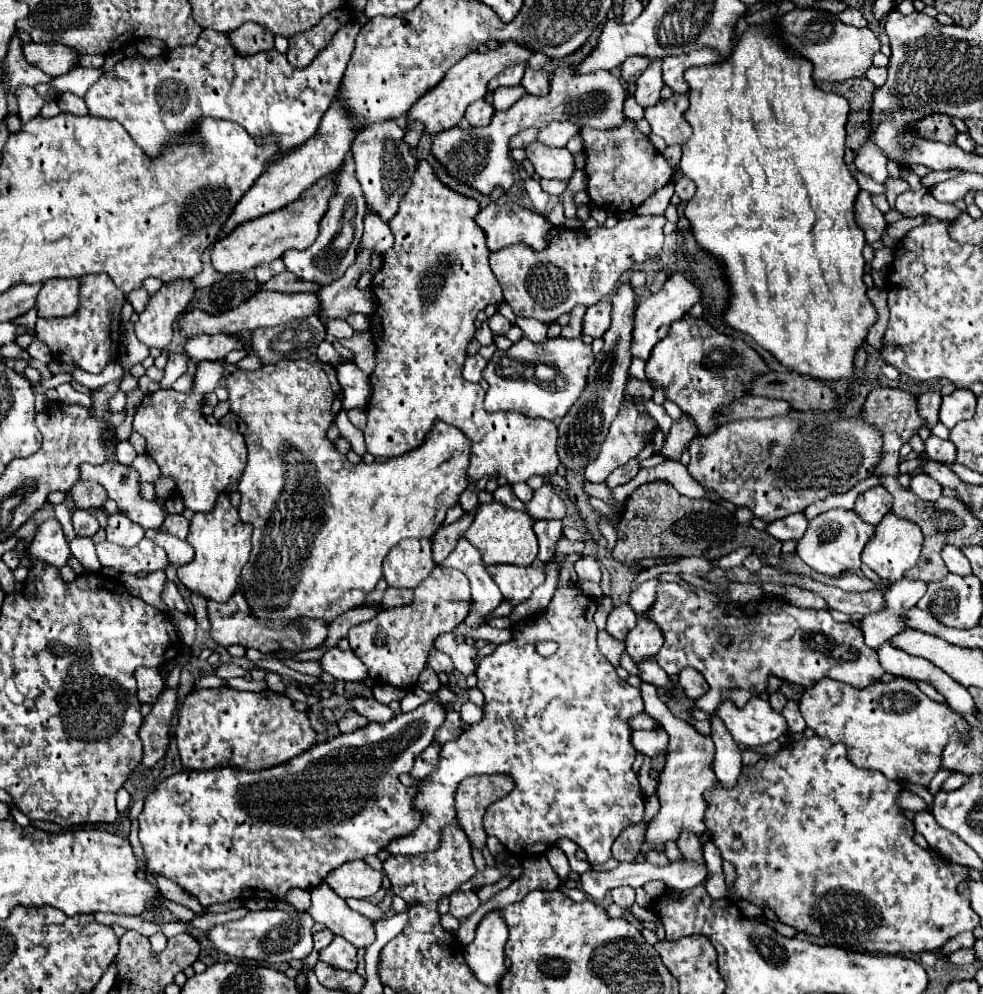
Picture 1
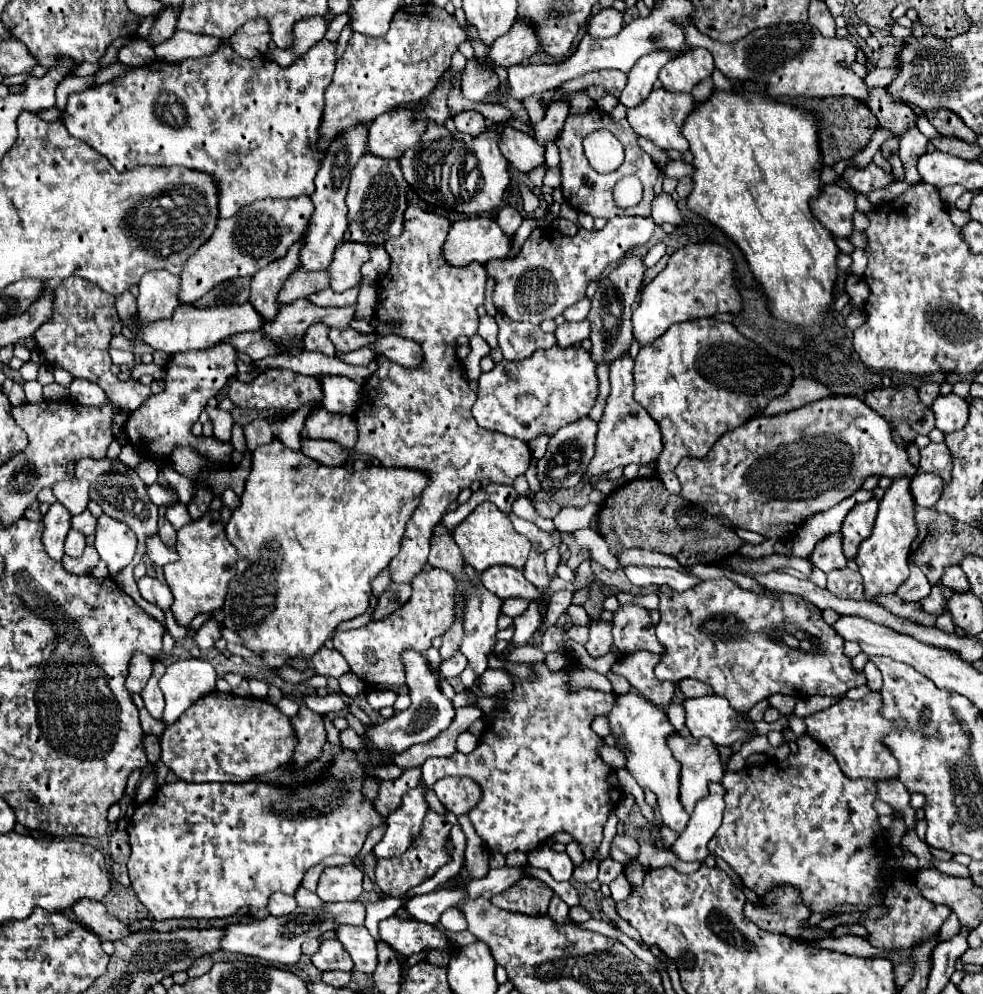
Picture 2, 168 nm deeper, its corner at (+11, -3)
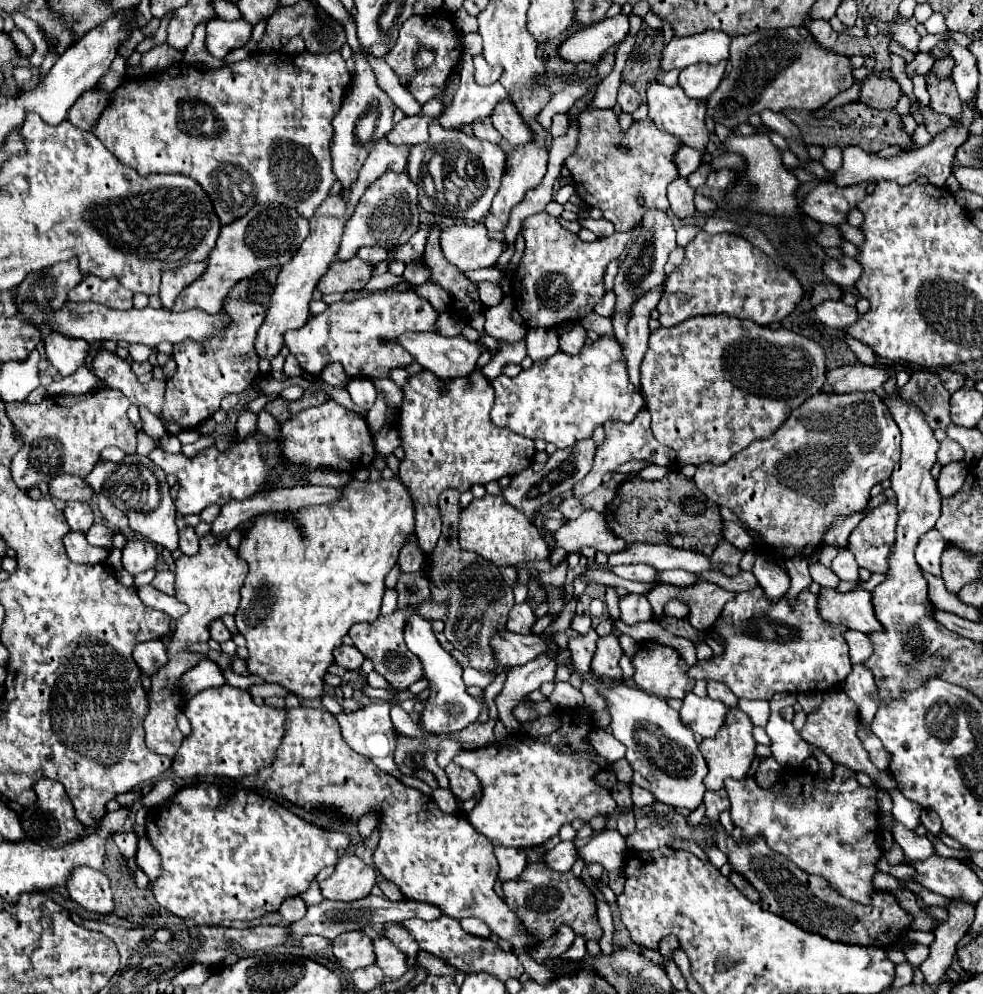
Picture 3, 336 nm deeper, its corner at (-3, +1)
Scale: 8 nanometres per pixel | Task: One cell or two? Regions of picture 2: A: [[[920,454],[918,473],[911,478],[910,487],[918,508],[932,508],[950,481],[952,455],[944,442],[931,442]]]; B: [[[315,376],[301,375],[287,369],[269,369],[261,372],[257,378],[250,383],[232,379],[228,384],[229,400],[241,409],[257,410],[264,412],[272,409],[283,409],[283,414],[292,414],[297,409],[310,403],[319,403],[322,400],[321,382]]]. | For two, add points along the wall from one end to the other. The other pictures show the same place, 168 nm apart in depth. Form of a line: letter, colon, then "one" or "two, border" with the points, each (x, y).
A: two, border (918, 470), (934, 472), (945, 484)
B: one

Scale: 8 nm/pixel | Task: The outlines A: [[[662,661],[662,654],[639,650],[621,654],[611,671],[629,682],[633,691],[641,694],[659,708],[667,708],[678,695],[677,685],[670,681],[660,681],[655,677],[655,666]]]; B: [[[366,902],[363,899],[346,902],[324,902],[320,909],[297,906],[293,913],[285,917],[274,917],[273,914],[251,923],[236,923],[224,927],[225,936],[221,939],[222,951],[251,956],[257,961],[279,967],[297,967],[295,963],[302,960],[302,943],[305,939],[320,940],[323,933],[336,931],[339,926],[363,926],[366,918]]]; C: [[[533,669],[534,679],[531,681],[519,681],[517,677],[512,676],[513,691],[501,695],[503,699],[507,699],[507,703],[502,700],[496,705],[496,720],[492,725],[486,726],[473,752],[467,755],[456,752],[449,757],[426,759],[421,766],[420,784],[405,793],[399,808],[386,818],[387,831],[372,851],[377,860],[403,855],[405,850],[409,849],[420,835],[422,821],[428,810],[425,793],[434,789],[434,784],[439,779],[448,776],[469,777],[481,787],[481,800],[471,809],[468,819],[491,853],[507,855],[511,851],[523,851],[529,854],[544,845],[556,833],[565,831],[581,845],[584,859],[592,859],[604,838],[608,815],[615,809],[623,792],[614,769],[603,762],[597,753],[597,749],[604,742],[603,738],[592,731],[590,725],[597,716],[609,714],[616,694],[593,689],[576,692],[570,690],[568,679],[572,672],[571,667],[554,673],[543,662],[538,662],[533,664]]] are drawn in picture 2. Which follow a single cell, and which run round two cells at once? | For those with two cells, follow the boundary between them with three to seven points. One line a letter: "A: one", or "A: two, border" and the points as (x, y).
A: one
B: one
C: one

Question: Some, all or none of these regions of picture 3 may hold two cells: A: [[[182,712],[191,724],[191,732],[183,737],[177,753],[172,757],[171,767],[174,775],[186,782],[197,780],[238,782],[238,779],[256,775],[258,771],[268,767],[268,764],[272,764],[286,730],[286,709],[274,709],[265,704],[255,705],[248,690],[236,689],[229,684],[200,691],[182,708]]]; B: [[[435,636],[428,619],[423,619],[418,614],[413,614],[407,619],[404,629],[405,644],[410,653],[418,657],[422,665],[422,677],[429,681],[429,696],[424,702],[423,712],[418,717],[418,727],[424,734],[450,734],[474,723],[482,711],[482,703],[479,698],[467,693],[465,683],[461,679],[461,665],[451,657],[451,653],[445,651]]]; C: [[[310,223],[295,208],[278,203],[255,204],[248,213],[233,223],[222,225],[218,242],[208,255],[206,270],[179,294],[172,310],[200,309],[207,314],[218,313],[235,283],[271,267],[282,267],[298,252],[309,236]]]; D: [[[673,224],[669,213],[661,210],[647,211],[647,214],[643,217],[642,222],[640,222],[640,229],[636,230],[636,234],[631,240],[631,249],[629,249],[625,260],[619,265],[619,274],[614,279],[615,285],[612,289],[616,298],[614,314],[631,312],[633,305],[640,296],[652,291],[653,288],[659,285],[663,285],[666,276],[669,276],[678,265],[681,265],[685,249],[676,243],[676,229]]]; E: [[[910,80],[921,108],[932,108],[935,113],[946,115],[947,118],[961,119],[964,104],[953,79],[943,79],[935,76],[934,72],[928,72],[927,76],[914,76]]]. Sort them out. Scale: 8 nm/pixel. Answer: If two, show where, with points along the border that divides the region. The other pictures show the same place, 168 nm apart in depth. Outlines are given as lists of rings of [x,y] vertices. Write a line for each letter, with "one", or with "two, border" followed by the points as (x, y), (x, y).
A: one
B: one
C: one
D: two, border (677, 245), (670, 252), (664, 264), (663, 270), (666, 275)
E: two, border (926, 76), (926, 90), (930, 98), (930, 107)

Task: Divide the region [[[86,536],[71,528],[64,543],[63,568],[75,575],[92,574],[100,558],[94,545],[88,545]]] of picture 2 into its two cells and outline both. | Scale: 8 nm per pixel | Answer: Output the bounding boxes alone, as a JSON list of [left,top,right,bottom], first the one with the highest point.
[[64,528,88,557],[62,545,100,575]]

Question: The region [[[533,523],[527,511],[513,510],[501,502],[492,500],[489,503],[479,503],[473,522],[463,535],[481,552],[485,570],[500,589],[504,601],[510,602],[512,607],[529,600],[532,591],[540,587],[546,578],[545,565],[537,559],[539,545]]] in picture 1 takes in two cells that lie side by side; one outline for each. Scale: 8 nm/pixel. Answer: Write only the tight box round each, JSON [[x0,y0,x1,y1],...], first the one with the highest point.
[[463,500,539,567],[485,562,546,607]]

